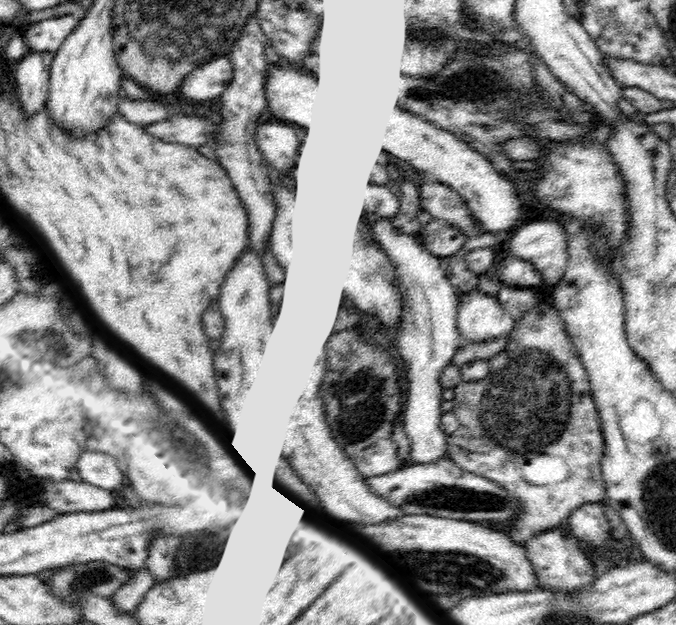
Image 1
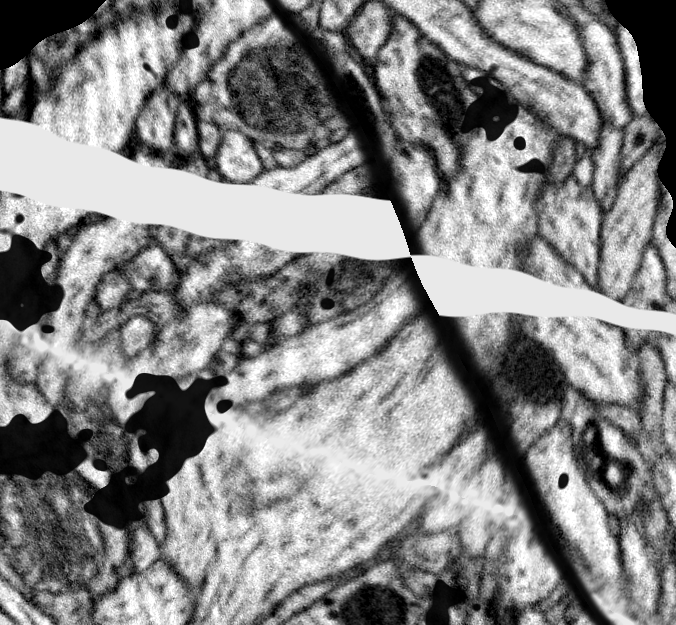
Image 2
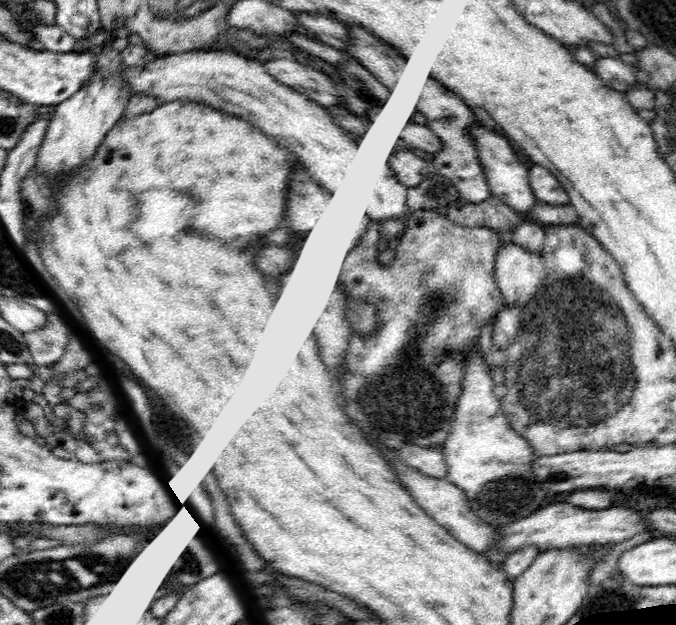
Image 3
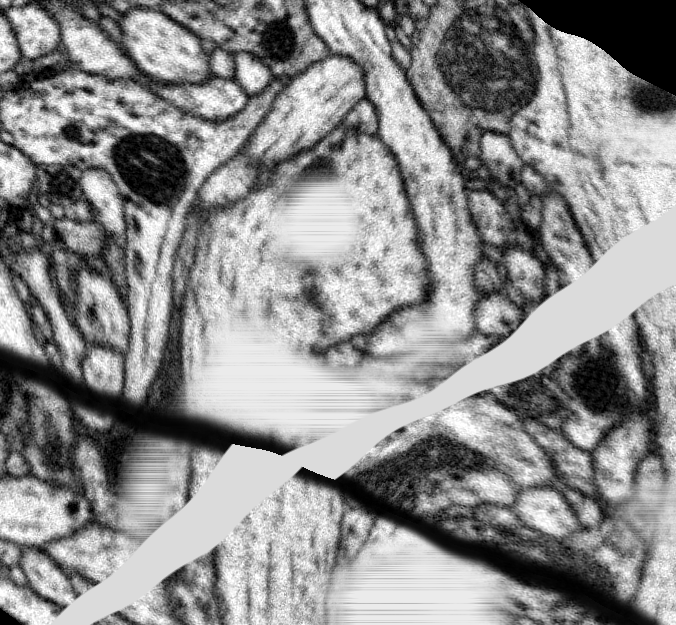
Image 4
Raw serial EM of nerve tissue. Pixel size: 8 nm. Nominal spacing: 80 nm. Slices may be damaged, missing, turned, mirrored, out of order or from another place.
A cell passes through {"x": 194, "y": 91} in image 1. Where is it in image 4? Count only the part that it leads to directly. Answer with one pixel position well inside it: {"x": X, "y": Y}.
{"x": 498, "y": 157}

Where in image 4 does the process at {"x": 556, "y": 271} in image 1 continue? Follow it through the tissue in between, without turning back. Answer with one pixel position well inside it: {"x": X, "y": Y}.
{"x": 650, "y": 476}

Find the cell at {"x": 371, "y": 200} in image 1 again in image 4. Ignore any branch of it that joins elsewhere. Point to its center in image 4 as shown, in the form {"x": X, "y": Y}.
{"x": 497, "y": 315}

